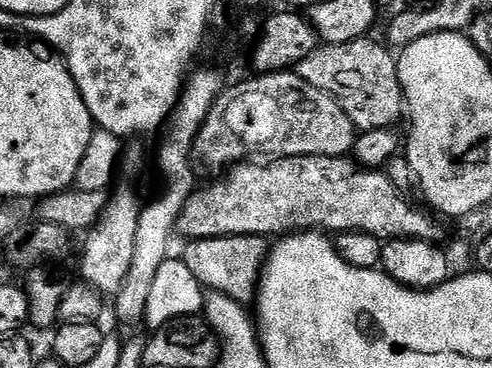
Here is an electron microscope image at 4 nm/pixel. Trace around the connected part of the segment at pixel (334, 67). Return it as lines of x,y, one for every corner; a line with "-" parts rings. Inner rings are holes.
365,38
321,46
294,69
303,80
310,82
310,86
318,86
318,90
332,95
361,133
376,132
379,128
391,129
396,126
392,124
398,123
400,115
403,117
406,112
404,92
396,69
397,57
381,44

